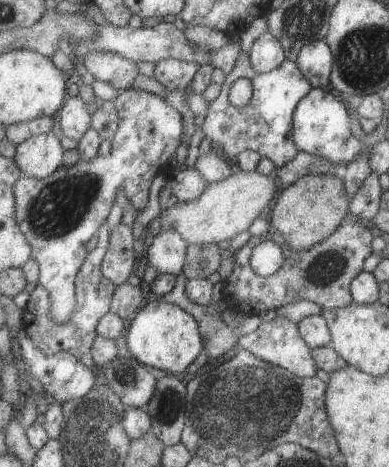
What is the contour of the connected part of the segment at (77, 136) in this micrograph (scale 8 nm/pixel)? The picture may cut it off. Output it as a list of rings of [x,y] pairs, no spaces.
[[[80,96],[67,98],[67,102],[60,114],[60,126],[65,137],[76,142],[81,141],[85,134],[92,128],[92,116]]]

